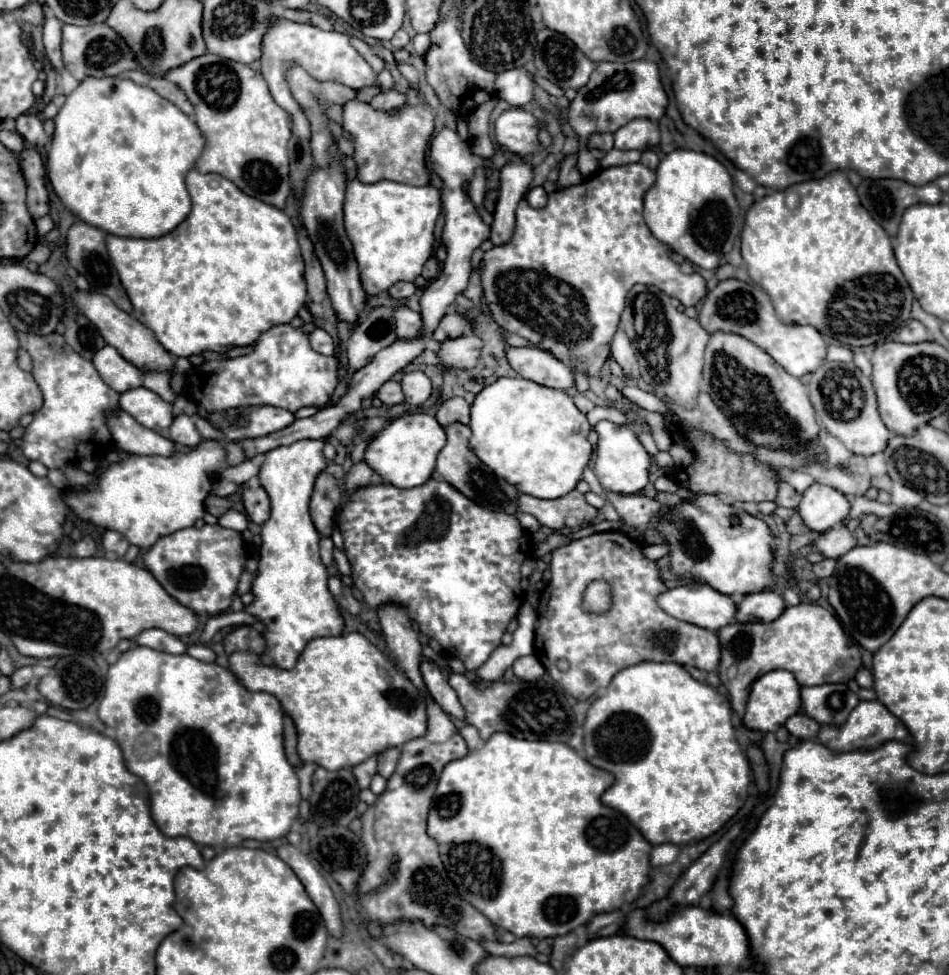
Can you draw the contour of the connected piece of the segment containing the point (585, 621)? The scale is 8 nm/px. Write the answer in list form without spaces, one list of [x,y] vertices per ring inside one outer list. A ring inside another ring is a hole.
[[[609,531],[609,533],[593,533],[589,537],[571,541],[565,547],[559,547],[553,551],[551,557],[551,581],[541,591],[539,599],[539,625],[535,629],[535,655],[543,663],[543,667],[549,671],[551,679],[559,683],[571,697],[583,701],[597,693],[597,689],[605,689],[609,681],[619,673],[621,669],[629,665],[637,665],[641,661],[671,661],[683,667],[697,667],[703,671],[717,671],[721,651],[717,643],[717,635],[709,629],[701,629],[691,623],[681,623],[679,619],[673,619],[671,615],[665,615],[655,603],[655,597],[665,591],[659,571],[655,567],[655,561],[647,559],[641,553],[641,547],[631,541],[621,531]],[[603,579],[611,585],[615,595],[615,607],[607,615],[589,615],[581,609],[581,595],[587,587],[587,583]]]

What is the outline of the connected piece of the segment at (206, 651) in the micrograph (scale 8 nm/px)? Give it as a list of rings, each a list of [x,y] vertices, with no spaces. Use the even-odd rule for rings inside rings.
[[[191,645],[187,649],[187,653],[193,655],[195,659],[201,659],[201,661],[207,661],[207,663],[213,663],[215,661],[215,653],[209,647],[205,647],[205,645]]]

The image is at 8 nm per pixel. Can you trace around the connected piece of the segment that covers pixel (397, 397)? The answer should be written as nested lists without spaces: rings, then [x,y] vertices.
[[[393,379],[385,381],[379,391],[377,391],[377,397],[385,403],[385,405],[397,405],[397,403],[403,403],[403,391],[401,391],[401,385]]]

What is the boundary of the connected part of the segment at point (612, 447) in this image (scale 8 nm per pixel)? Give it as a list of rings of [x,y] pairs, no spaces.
[[[601,421],[595,425],[595,431],[599,435],[597,441],[597,459],[595,459],[595,477],[599,479],[603,491],[613,491],[621,495],[631,495],[641,491],[649,481],[649,465],[651,455],[643,449],[643,445],[637,439],[637,433],[629,427],[615,425],[611,421]]]

